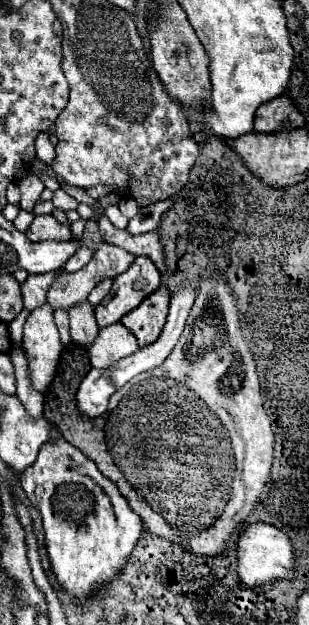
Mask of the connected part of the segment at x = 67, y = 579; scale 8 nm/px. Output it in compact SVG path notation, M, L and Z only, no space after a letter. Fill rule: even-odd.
M66 439L46 443L36 463L20 475L20 485L42 515L44 545L52 573L60 589L82 609L84 603L96 597L100 587L108 587L122 573L142 535L142 521L116 485L98 471L96 463ZM36 485L44 487L40 503L34 497ZM88 515L92 515L92 523L86 523Z

